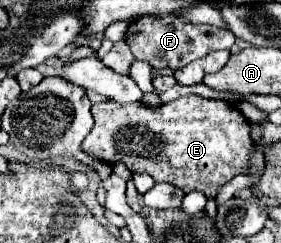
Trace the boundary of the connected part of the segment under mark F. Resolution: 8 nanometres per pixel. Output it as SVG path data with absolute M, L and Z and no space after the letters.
M149 16L143 20L135 20L127 30L127 42L135 58L149 62L153 68L183 68L189 62L203 58L211 50L231 48L235 44L235 36L231 30L207 26L207 24L187 24L179 16Z

